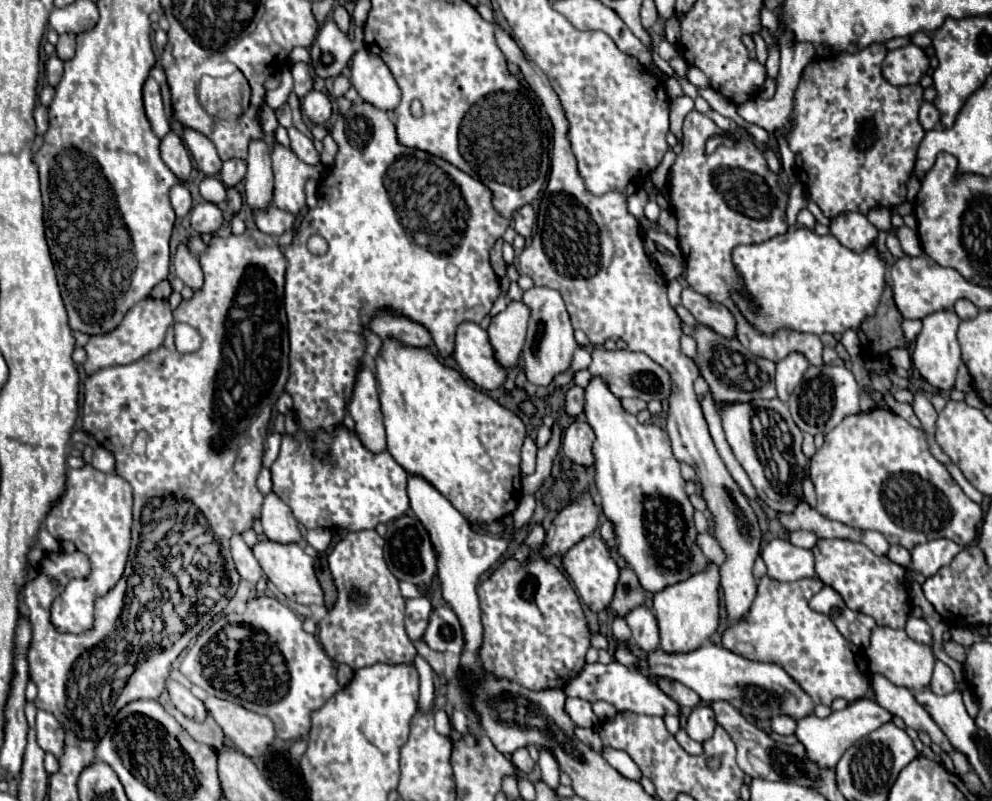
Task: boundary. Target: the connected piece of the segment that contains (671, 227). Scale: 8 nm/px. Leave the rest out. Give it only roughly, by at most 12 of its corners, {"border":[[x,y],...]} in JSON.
{"border":[[670,210],[660,212],[660,224],[676,238],[676,218]]}

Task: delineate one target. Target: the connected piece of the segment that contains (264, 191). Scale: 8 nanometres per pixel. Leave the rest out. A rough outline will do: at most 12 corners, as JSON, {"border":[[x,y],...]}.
{"border":[[264,138],[250,140],[244,176],[250,208],[270,206],[274,174]]}

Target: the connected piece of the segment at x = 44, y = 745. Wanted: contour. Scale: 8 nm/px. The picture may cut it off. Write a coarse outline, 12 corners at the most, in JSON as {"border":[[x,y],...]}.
{"border":[[38,710],[36,742],[56,758],[64,752],[64,730],[54,714]]}

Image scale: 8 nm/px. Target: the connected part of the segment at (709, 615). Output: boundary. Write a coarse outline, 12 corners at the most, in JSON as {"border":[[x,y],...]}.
{"border":[[720,572],[654,594],[660,648],[692,652],[718,628]]}

